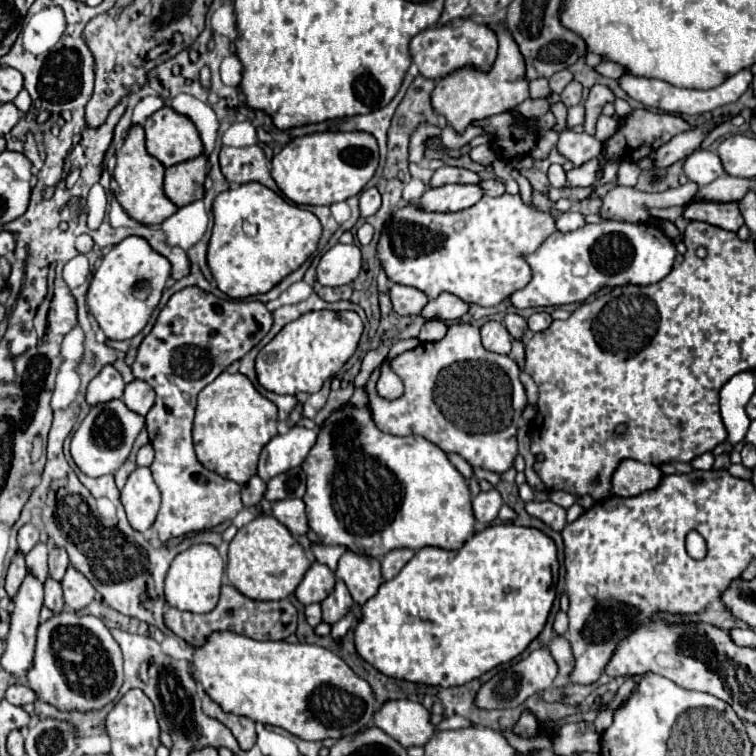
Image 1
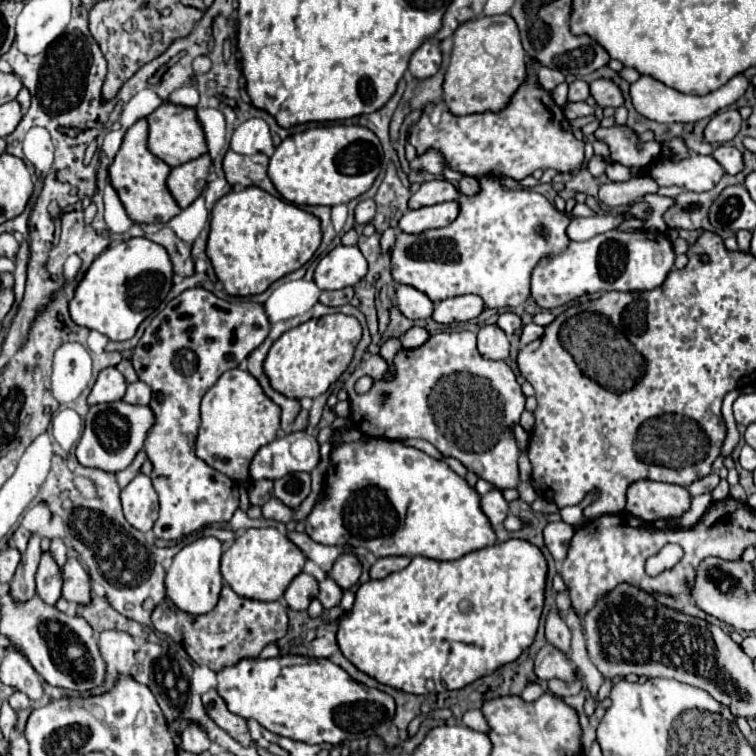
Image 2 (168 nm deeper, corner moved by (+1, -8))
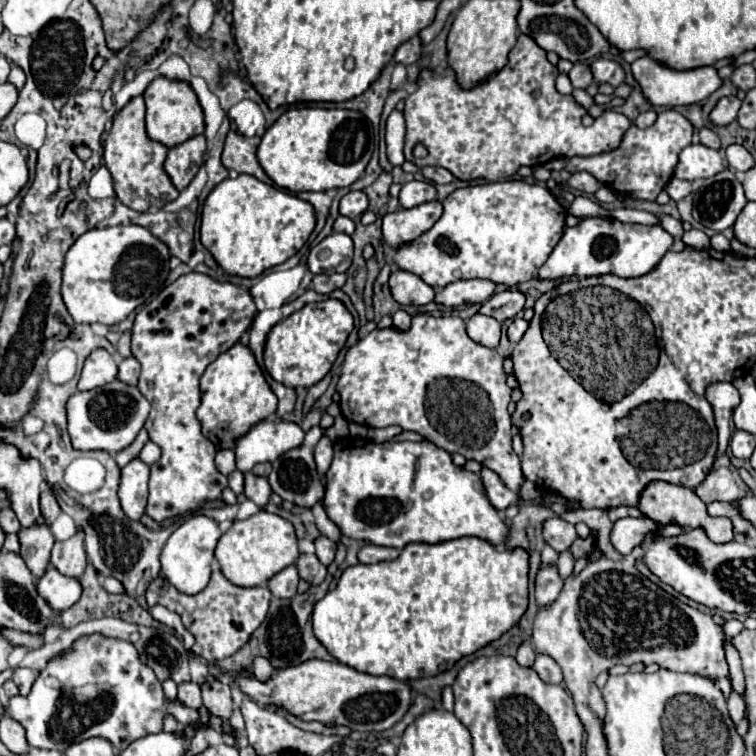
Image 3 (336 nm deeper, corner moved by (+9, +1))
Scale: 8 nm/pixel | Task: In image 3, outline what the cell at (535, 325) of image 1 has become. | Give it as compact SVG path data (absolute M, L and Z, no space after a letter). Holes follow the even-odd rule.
M516 316L516 318L512 320L510 328L508 328L508 338L510 338L510 342L516 344L516 342L524 336L526 330L528 330L528 322L526 322L522 316Z

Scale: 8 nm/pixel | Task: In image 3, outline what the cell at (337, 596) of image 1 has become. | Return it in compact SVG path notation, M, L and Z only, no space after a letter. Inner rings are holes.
M302 554L298 558L296 568L298 568L300 578L306 580L310 586L318 586L326 578L326 566L320 564L320 560L316 558L316 554Z

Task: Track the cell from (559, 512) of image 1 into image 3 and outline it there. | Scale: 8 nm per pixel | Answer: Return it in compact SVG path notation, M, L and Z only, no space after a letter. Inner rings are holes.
M550 518L546 524L542 524L542 538L548 546L552 546L556 552L564 552L572 546L572 542L578 538L572 524L568 524L562 518Z

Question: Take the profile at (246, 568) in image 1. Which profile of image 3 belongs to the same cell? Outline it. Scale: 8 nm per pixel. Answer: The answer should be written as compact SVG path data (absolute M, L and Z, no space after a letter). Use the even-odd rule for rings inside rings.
M260 510L258 514L246 518L246 520L234 520L232 528L222 534L216 546L216 560L220 564L222 574L238 586L262 586L266 584L274 574L284 570L286 566L294 564L298 560L298 540L294 534L294 526L266 510Z

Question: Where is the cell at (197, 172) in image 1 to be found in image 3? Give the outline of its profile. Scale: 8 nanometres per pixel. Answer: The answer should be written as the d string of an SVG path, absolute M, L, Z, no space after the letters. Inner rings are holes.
M202 134L168 150L164 170L178 192L182 192L192 182L198 168L204 164L204 152L206 138Z

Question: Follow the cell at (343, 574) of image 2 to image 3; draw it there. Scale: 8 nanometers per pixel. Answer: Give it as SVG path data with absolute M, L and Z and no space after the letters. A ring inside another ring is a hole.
M320 536L316 542L314 542L314 546L316 546L316 556L318 556L318 560L324 564L324 566L330 566L332 562L334 562L334 558L336 558L336 542L332 542L330 538L326 538L326 536Z

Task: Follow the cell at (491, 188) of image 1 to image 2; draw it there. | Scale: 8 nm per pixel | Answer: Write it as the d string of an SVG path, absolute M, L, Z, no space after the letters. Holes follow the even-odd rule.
M462 177L462 179L458 181L458 189L460 189L460 193L464 193L464 195L474 195L474 193L478 193L478 181L472 179L472 177Z

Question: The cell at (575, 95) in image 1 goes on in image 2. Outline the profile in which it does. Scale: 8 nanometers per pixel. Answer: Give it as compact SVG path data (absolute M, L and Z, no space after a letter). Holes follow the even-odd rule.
M578 79L574 83L570 83L570 91L568 91L568 101L586 101L590 97L590 87L586 81Z

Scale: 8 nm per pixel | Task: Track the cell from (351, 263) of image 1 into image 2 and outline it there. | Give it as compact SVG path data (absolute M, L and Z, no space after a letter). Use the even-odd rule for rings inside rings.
M338 245L316 267L314 283L320 289L342 289L356 285L366 275L366 259L358 247Z

